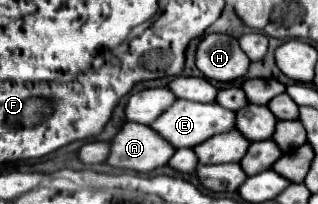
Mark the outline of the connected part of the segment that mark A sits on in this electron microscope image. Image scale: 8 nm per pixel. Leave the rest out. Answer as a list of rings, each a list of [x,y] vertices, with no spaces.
[[[126,122],[110,140],[106,164],[146,174],[164,166],[172,154],[174,148],[168,148],[168,144],[164,144],[164,140],[160,140],[150,126]]]

